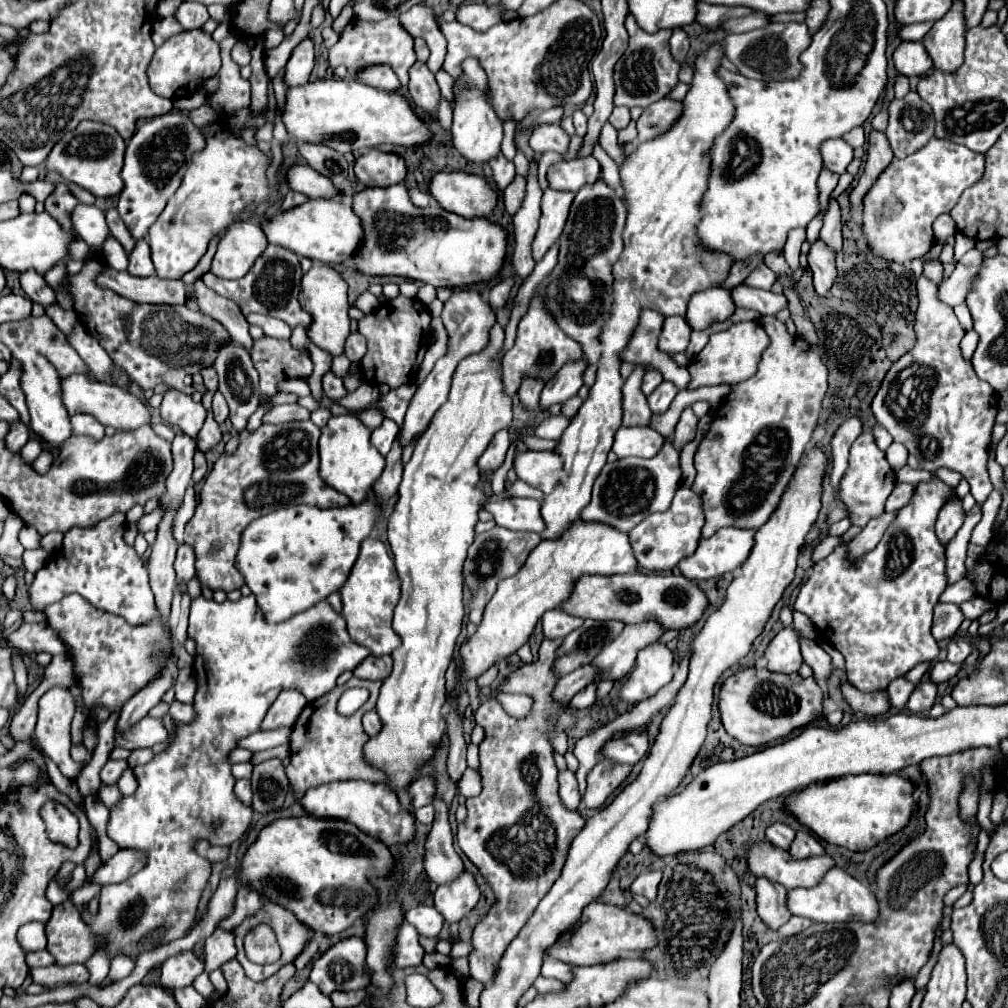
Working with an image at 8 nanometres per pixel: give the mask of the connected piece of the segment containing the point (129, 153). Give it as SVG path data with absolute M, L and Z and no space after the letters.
M171 111L143 123L127 143L125 165L121 177L125 187L119 195L119 215L129 227L135 239L143 239L149 227L157 221L167 199L179 189L183 175L191 163L193 153L205 149L203 131L193 125L189 115L181 111Z

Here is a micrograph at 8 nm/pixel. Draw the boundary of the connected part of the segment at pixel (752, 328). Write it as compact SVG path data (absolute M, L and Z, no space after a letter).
M745 321L731 325L727 331L713 333L709 337L709 343L697 353L697 357L691 359L689 363L689 373L691 373L691 385L689 389L697 389L701 385L735 385L739 381L749 379L759 365L763 349L769 345L769 337L765 335L763 327L757 321Z

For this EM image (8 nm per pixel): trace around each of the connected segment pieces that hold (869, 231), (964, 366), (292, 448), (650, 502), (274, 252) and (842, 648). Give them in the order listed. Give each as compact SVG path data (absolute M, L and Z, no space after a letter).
M937 137L925 149L905 159L893 159L863 201L863 233L871 251L897 263L923 257L933 247L933 221L949 213L961 193L983 177L983 171L985 157L981 153Z
M919 277L917 293L919 293L919 309L915 313L915 333L917 333L915 349L905 353L887 371L887 375L881 383L881 389L877 391L877 395L873 399L873 415L875 415L877 423L883 425L895 441L903 443L909 449L907 465L911 469L925 469L925 471L933 473L939 467L947 467L947 469L961 473L963 477L967 477L976 503L982 505L993 489L989 475L987 475L987 459L989 459L993 421L999 411L997 395L993 393L989 383L981 381L973 373L971 363L967 363L961 357L959 341L963 339L965 331L959 325L953 309L937 297L937 285L925 277Z
M289 421L289 423L279 423L279 425L271 425L271 423L263 423L259 429L255 431L243 431L239 435L239 445L233 453L223 453L213 469L207 473L205 483L199 491L199 503L195 507L195 491L193 487L189 487L185 491L183 503L179 507L179 511L175 513L173 519L173 539L177 541L177 545L185 543L191 545L195 551L195 569L197 569L197 579L201 583L201 587L209 587L211 591L233 591L239 589L243 585L243 577L237 573L235 569L235 553L237 553L237 545L239 545L239 537L241 531L245 529L245 525L249 525L253 519L263 517L265 513L271 513L277 507L283 505L315 505L315 507L341 507L347 505L349 499L341 493L337 493L335 489L329 489L321 477L319 477L319 453L317 453L317 439L319 439L319 427L315 427L311 421Z
M665 439L661 451L651 459L617 459L615 463L607 463L593 485L591 503L581 511L581 519L599 521L607 525L615 525L621 531L631 531L639 525L647 515L655 511L665 511L671 505L673 493L681 483L681 465L679 465L679 449L673 445L671 439Z
M267 245L267 249L255 259L253 267L249 269L245 277L235 279L235 281L223 281L219 277L213 277L211 273L205 273L203 281L209 289L219 293L221 297L235 301L243 315L263 313L269 317L283 319L285 323L289 323L289 327L295 327L295 325L309 327L309 313L301 309L299 299L297 299L301 291L301 277L303 277L301 265L295 253L289 253L289 249L281 249L277 245Z
M933 477L931 483L919 483L911 503L897 511L893 525L889 525L885 537L873 551L861 555L857 563L851 563L847 547L839 545L829 557L815 563L813 575L797 595L795 611L807 615L823 639L845 657L847 681L861 693L881 691L889 681L905 675L919 663L933 661L939 655L939 645L931 635L931 619L933 607L947 587L947 575L945 545L935 535L935 519L945 497L949 497L949 489L951 487L937 477Z

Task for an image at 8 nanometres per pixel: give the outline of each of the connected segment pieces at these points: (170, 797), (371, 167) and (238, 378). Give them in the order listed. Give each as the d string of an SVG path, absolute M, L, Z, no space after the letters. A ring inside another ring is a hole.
M253 595L225 603L215 603L197 597L191 603L189 637L197 641L197 655L193 663L197 679L197 693L193 705L197 717L189 725L177 723L177 735L165 753L155 755L155 759L147 765L133 767L133 775L139 783L135 793L119 799L113 807L109 807L107 835L121 849L143 849L147 853L147 865L143 871L135 873L119 885L105 885L101 889L99 913L95 917L87 911L83 913L85 923L89 923L89 927L99 937L99 947L105 939L109 941L111 957L117 951L125 951L131 957L139 955L141 949L137 947L137 941L157 927L165 929L163 943L185 937L191 929L201 895L197 887L203 885L203 881L209 879L211 873L211 863L193 851L193 841L203 837L211 845L231 845L247 831L253 813L253 809L247 807L233 791L235 777L231 775L227 755L231 749L235 749L237 739L259 731L263 717L277 699L279 691L297 689L309 701L315 701L317 697L323 697L335 687L335 681L343 671L355 669L369 655L369 649L351 641L345 627L345 619L339 617L327 601L317 603L317 607L311 607L295 615L293 619L271 625L261 617ZM213 821L221 821L221 825L213 829Z
M369 149L355 161L355 177L367 187L389 187L405 179L405 161L395 153Z
M227 345L217 357L215 371L219 375L219 391L229 405L229 421L233 429L241 433L247 427L247 419L259 407L257 369L251 363L249 351L241 345Z

